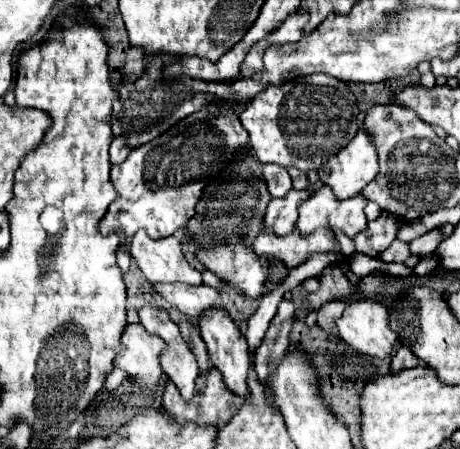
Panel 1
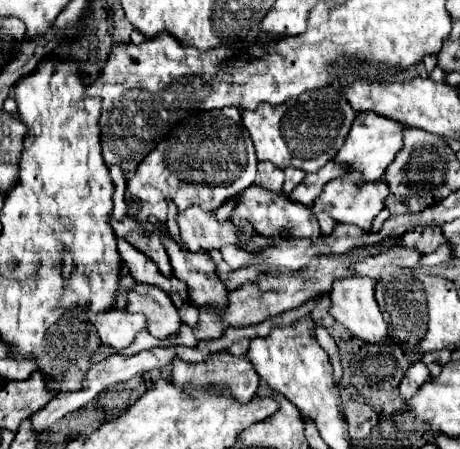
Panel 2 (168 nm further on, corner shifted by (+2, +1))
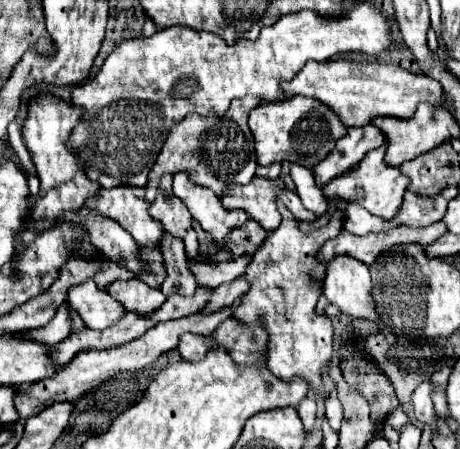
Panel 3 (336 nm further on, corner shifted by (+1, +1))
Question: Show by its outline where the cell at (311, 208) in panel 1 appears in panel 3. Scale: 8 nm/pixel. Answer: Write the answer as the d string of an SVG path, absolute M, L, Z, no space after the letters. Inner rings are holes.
M379 147L379 149L369 151L369 155L365 155L365 159L357 165L355 171L329 181L323 187L323 193L325 193L325 199L329 201L329 205L333 205L335 197L341 197L347 203L361 203L369 213L373 213L381 219L391 219L397 215L397 211L401 207L407 187L409 187L409 177L403 175L399 171L399 167L387 165L385 163L385 147Z

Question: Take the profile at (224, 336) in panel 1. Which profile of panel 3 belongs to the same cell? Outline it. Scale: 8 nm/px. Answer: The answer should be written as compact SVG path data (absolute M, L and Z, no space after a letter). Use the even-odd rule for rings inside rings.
M157 193L155 201L149 205L149 213L163 223L165 231L177 237L185 237L185 231L191 227L191 215L187 207L175 195Z

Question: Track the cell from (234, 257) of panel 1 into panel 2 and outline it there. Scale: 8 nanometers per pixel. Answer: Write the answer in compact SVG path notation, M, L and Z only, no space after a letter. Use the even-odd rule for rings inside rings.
M190 207L184 213L178 213L176 221L188 251L212 251L222 249L224 245L240 245L238 236L245 233L236 229L232 221L216 221L212 213L204 213L200 207Z

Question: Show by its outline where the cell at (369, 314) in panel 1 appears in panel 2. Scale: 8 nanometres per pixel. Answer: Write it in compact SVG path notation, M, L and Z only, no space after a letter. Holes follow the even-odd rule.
M348 277L348 279L338 279L334 285L332 285L332 291L330 291L330 301L332 301L332 307L330 307L330 315L340 323L344 325L354 337L366 341L366 343L372 343L372 345L380 345L386 341L388 337L388 325L386 321L382 319L382 313L376 305L376 299L374 299L374 281L368 279L368 277Z

